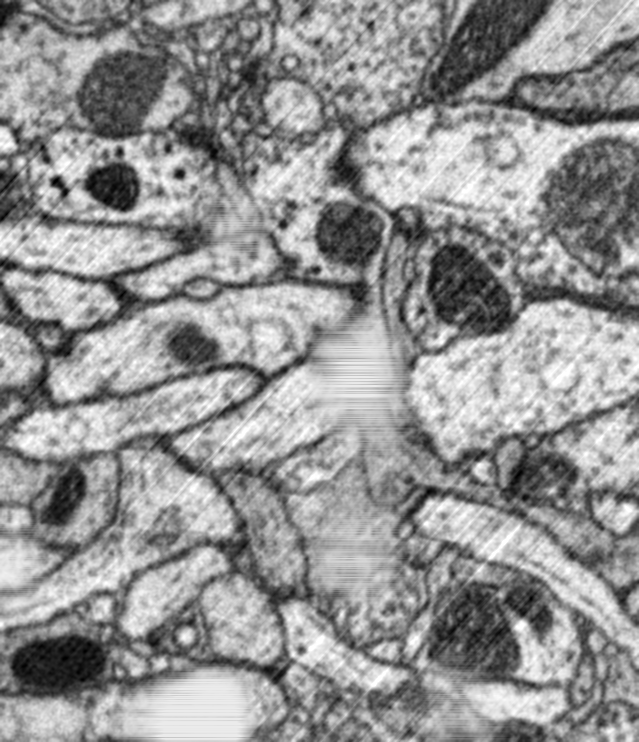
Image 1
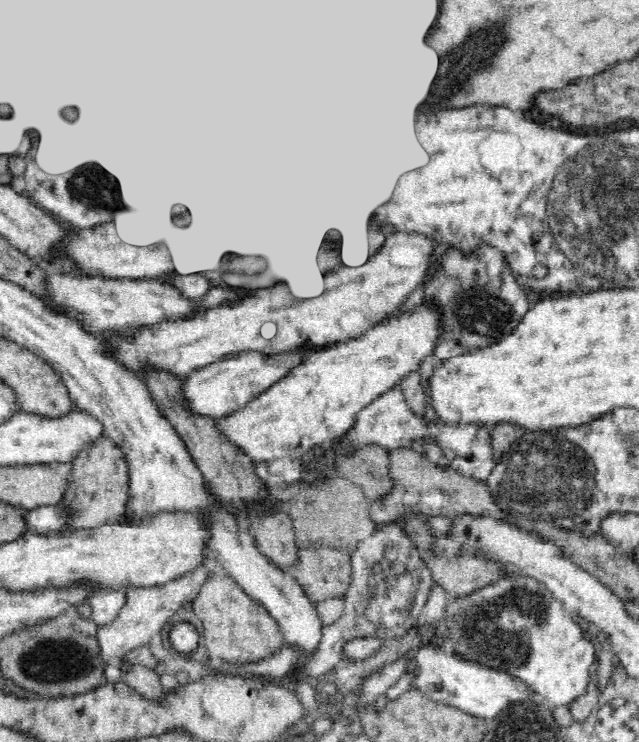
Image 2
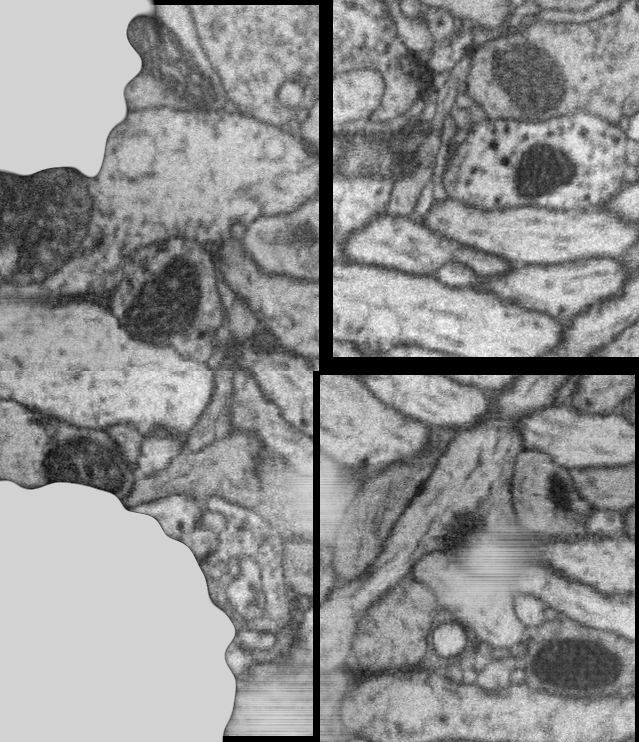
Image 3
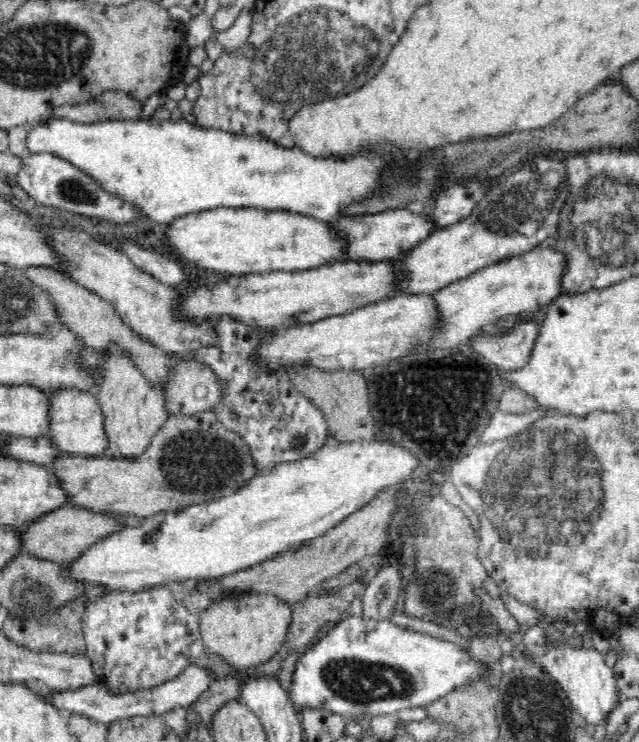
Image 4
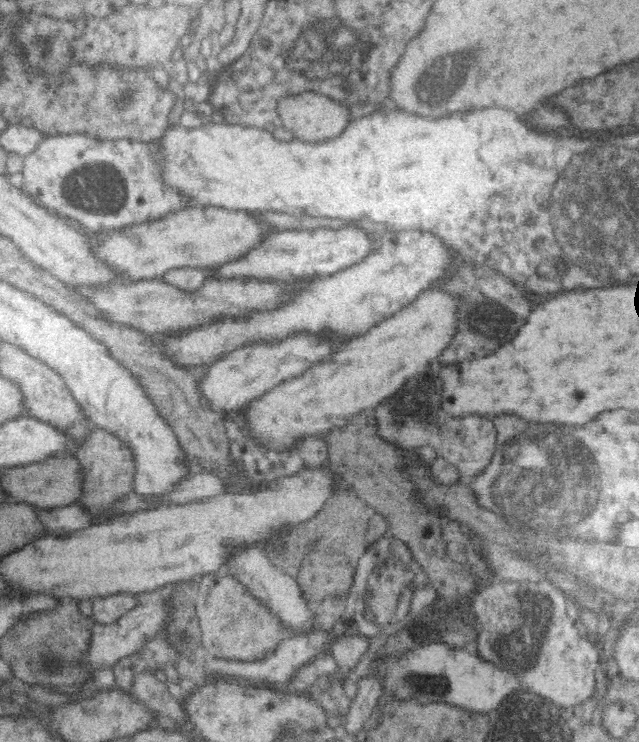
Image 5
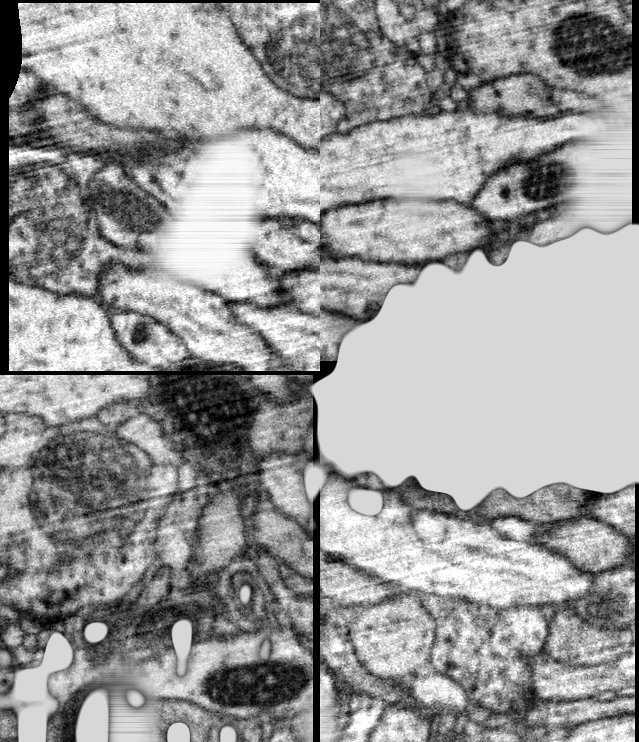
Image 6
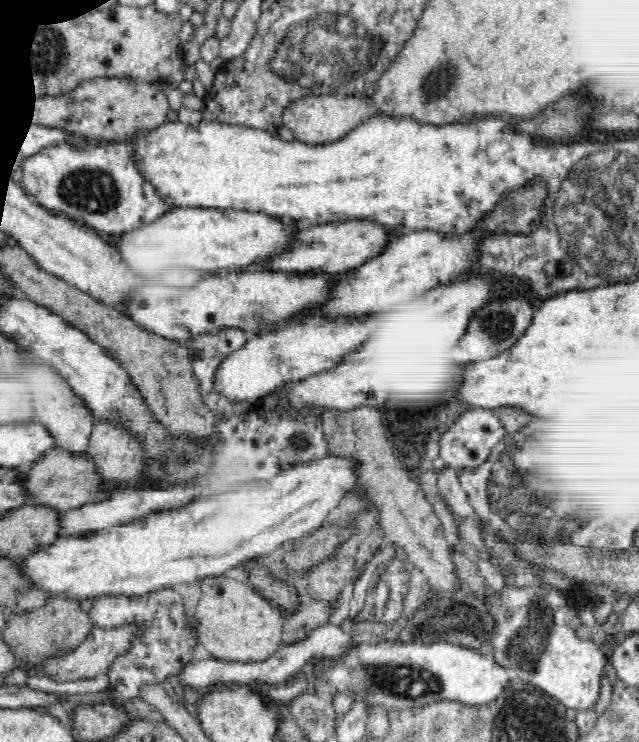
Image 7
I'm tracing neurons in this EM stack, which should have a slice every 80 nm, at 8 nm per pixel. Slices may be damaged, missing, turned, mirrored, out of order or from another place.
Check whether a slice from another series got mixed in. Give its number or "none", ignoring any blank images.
none

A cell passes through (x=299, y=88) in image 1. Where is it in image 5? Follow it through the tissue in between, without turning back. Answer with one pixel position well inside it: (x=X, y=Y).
(x=311, y=117)

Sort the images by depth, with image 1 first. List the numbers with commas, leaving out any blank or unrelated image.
1, 3, 2, 5, 7, 6, 4

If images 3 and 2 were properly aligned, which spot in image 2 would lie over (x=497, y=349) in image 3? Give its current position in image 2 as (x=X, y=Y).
(x=154, y=364)

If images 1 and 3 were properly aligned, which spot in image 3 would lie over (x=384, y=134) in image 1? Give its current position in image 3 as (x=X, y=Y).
(x=253, y=139)

